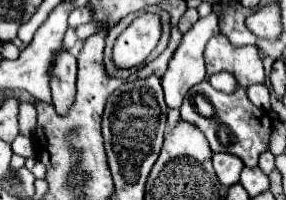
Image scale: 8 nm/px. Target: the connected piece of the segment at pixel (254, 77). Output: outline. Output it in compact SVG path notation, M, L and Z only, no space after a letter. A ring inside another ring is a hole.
M222 33L212 37L212 41L208 41L204 59L206 59L208 75L228 71L244 87L250 87L252 83L265 82L265 70L258 49L252 45L232 47L228 37L224 37Z

